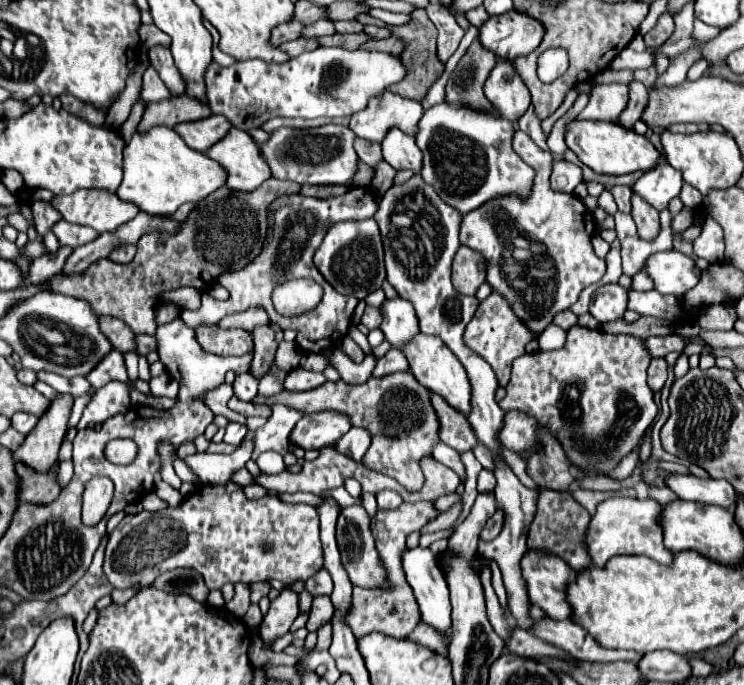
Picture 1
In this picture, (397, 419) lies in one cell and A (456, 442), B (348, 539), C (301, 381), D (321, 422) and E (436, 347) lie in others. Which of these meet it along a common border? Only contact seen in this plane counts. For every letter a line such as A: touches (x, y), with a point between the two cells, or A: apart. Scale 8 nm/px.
A: touches (435, 414)
B: apart
C: touches (306, 390)
D: touches (334, 411)
E: touches (417, 381)

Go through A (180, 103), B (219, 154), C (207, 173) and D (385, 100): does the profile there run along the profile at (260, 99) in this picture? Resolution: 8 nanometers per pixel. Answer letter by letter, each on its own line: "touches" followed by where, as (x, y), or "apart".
A: touches (210, 108)
B: touches (240, 128)
C: apart
D: touches (368, 101)

